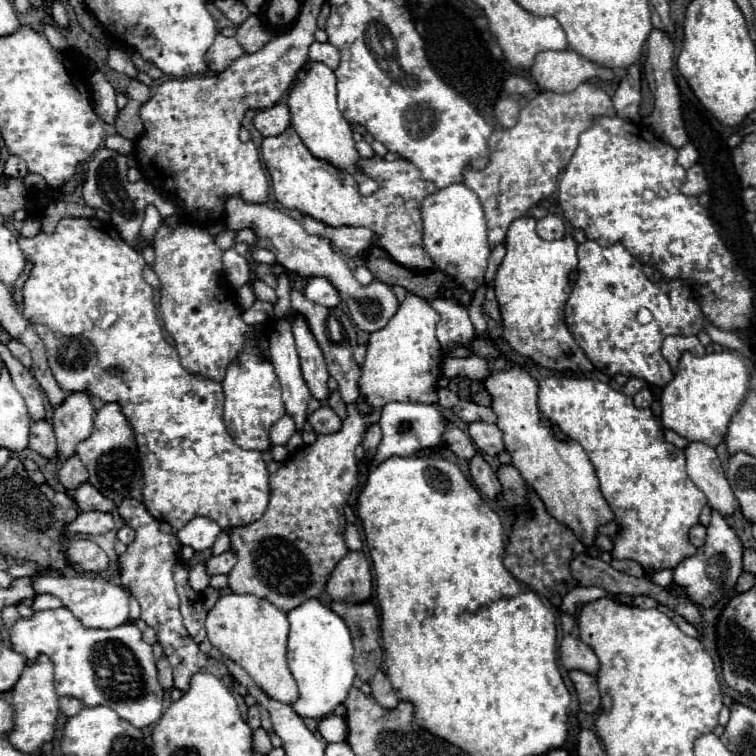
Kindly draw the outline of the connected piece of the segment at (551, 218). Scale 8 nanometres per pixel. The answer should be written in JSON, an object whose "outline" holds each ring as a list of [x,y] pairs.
{"outline":[[[546,215],[544,219],[540,219],[538,225],[536,225],[536,229],[538,229],[538,235],[540,235],[542,239],[548,239],[548,241],[552,241],[552,239],[562,239],[562,237],[566,235],[564,221],[558,219],[556,215]]]}

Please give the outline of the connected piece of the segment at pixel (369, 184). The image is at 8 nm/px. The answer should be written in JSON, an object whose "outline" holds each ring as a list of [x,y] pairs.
{"outline":[[[310,61],[308,71],[298,71],[294,87],[288,91],[286,103],[290,107],[292,127],[298,133],[298,137],[304,141],[304,145],[310,149],[310,153],[314,157],[334,165],[340,171],[348,171],[356,179],[358,191],[362,195],[372,195],[378,189],[378,183],[374,179],[370,179],[366,173],[362,173],[362,167],[358,165],[358,161],[362,157],[354,147],[350,123],[344,119],[344,115],[340,113],[340,109],[336,105],[336,77],[334,77],[334,71],[324,63]]]}

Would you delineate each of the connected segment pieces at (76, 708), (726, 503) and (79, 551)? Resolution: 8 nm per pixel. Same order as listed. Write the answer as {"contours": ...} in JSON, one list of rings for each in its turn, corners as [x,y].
{"contours":[[[[60,697],[60,713],[66,717],[72,717],[76,713],[80,713],[82,709],[82,701],[78,701],[76,697]]],[[[692,441],[684,447],[686,455],[686,471],[692,483],[706,495],[708,505],[722,515],[734,513],[738,501],[724,477],[720,459],[716,451],[700,441]]],[[[74,539],[66,549],[68,561],[80,565],[88,573],[100,573],[108,569],[108,555],[88,539]]]]}

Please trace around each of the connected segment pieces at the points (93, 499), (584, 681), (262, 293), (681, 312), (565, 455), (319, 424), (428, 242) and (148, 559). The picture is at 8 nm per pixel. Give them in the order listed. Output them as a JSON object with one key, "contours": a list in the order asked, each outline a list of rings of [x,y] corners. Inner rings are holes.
{"contours":[[[[84,483],[78,489],[74,489],[72,495],[80,511],[112,511],[114,509],[114,503],[102,493],[98,493],[98,489],[94,489],[90,483]]],[[[570,671],[570,679],[578,691],[580,699],[580,709],[586,713],[594,713],[600,707],[600,695],[598,695],[598,685],[596,677],[582,673],[582,671]]],[[[250,279],[248,285],[252,287],[254,295],[260,299],[260,301],[268,301],[268,303],[276,303],[276,295],[274,295],[274,289],[268,287],[264,281],[258,281],[258,279]]],[[[596,241],[578,245],[578,279],[564,309],[566,325],[574,341],[582,347],[592,365],[608,377],[622,373],[626,377],[644,379],[650,385],[664,387],[672,381],[672,369],[660,353],[662,341],[668,335],[694,335],[704,327],[704,315],[692,299],[692,289],[686,281],[652,283],[636,257],[622,243],[600,247]],[[640,307],[652,311],[654,321],[640,325],[636,313]]],[[[436,299],[432,301],[432,307],[440,313],[436,337],[444,353],[446,345],[452,341],[462,345],[472,343],[476,355],[490,359],[492,373],[484,379],[484,385],[492,395],[492,409],[498,415],[498,427],[504,431],[504,445],[512,457],[512,465],[544,501],[546,511],[558,523],[566,525],[588,549],[592,549],[596,545],[594,541],[598,535],[598,527],[614,521],[614,513],[598,491],[598,479],[594,475],[590,459],[586,457],[586,451],[582,449],[582,445],[578,445],[578,441],[562,441],[548,423],[540,421],[536,405],[538,383],[522,367],[500,359],[500,351],[490,339],[476,337],[466,307],[450,299]]],[[[324,403],[320,409],[308,415],[308,423],[314,427],[316,433],[336,433],[342,427],[342,419]]],[[[464,183],[438,189],[424,199],[424,249],[438,269],[454,277],[464,289],[476,291],[484,283],[484,271],[490,257],[490,245],[486,239],[486,219],[482,203],[474,191]]],[[[126,499],[118,505],[118,513],[122,521],[136,531],[136,539],[128,545],[126,553],[120,555],[120,583],[138,599],[142,607],[142,619],[146,621],[148,627],[154,627],[158,643],[164,649],[164,655],[174,667],[174,687],[180,691],[188,691],[190,677],[198,671],[208,671],[224,683],[230,683],[230,673],[224,667],[224,663],[204,655],[194,639],[186,633],[186,627],[182,623],[182,615],[178,609],[178,595],[176,595],[176,583],[172,579],[172,567],[176,563],[176,551],[180,549],[180,541],[176,535],[168,535],[160,531],[160,523],[148,513],[148,509],[136,501],[136,499]]]]}

